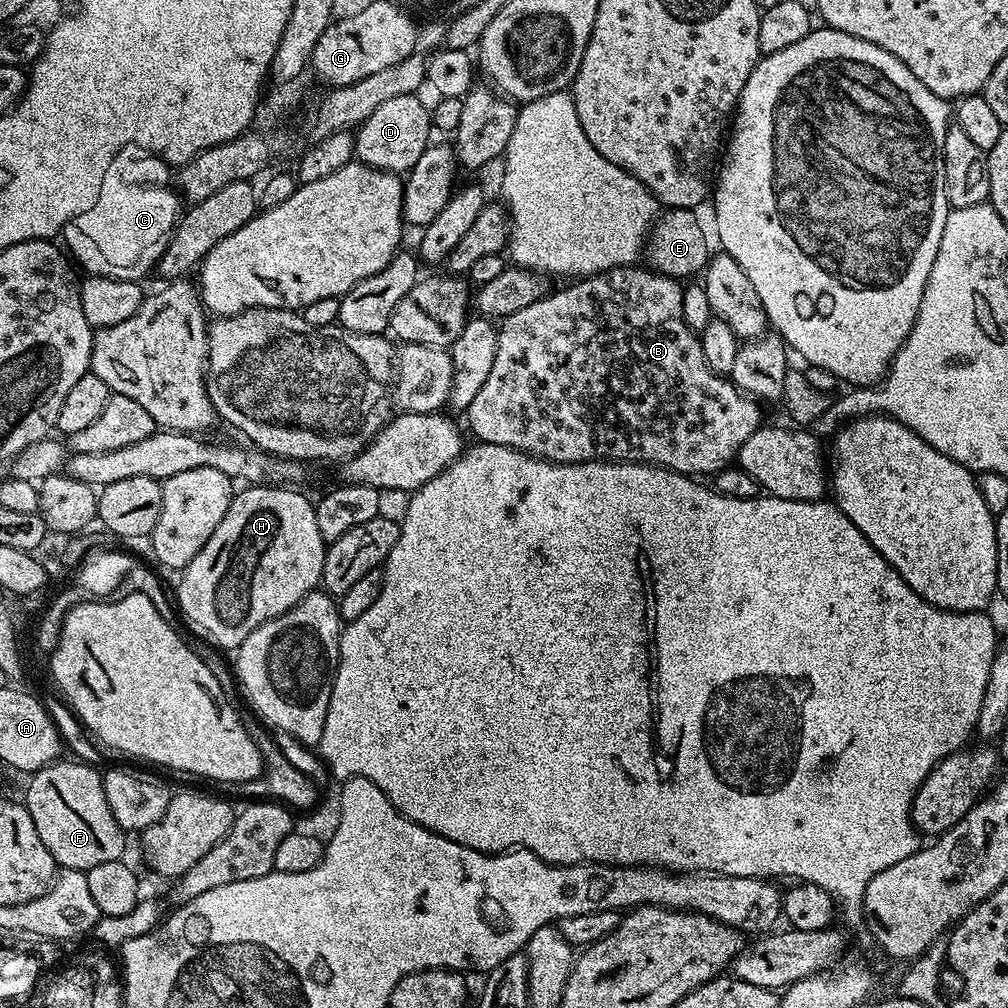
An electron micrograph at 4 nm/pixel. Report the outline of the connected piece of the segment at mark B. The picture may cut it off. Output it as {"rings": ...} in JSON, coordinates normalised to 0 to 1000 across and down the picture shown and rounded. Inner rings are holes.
{"rings":[[[635,265],[607,266],[591,274],[572,277],[564,281],[567,282],[564,286],[560,286],[557,290],[549,289],[534,300],[522,304],[522,308],[514,308],[514,312],[499,314],[492,331],[490,363],[486,366],[478,387],[470,391],[470,399],[466,399],[462,410],[465,425],[463,428],[468,428],[475,439],[509,444],[521,448],[523,452],[545,456],[547,460],[576,460],[586,456],[626,458],[664,464],[667,468],[678,468],[688,474],[705,473],[723,463],[733,453],[736,438],[740,438],[744,431],[756,424],[755,402],[745,393],[739,393],[725,376],[708,371],[708,367],[704,367],[704,363],[700,361],[700,351],[696,351],[694,334],[681,321],[678,314],[679,286],[676,279],[642,265]]]}

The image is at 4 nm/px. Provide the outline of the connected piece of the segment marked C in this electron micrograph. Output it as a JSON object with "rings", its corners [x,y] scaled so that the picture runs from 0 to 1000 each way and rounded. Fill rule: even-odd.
{"rings":[[[141,155],[126,169],[125,184],[111,186],[111,183],[105,183],[93,204],[66,221],[62,228],[63,243],[84,271],[137,280],[154,267],[181,212],[181,198],[175,190],[173,192],[165,185],[143,183],[165,180],[165,170],[167,165],[158,156]]]}

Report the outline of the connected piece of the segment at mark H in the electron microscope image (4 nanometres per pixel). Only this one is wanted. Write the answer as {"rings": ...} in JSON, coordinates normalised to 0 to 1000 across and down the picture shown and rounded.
{"rings":[[[242,482],[230,493],[224,514],[208,530],[204,542],[178,568],[179,580],[173,589],[178,610],[194,631],[211,644],[233,645],[256,621],[284,609],[300,592],[314,586],[319,579],[323,538],[315,526],[313,499],[290,482]]]}

